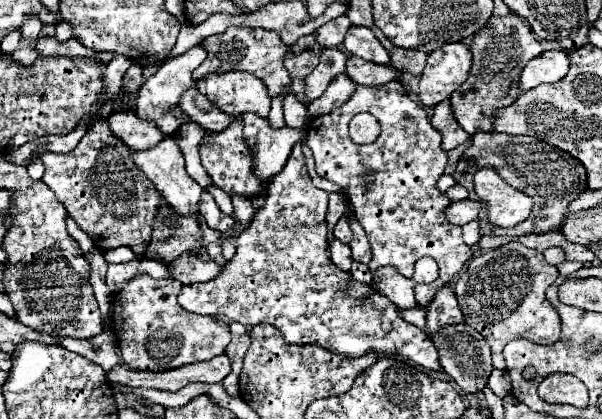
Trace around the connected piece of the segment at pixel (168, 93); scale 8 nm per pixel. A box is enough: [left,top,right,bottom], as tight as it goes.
[137,44,207,134]

